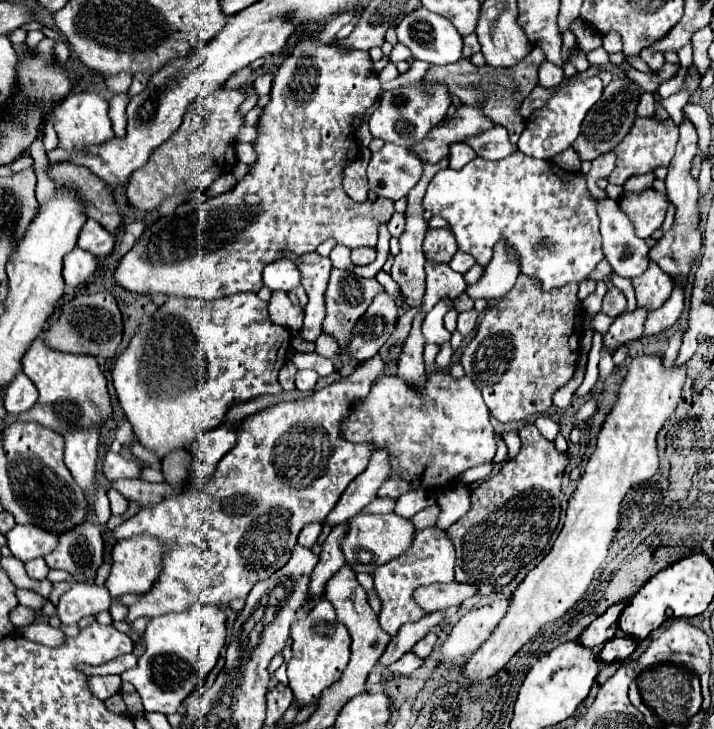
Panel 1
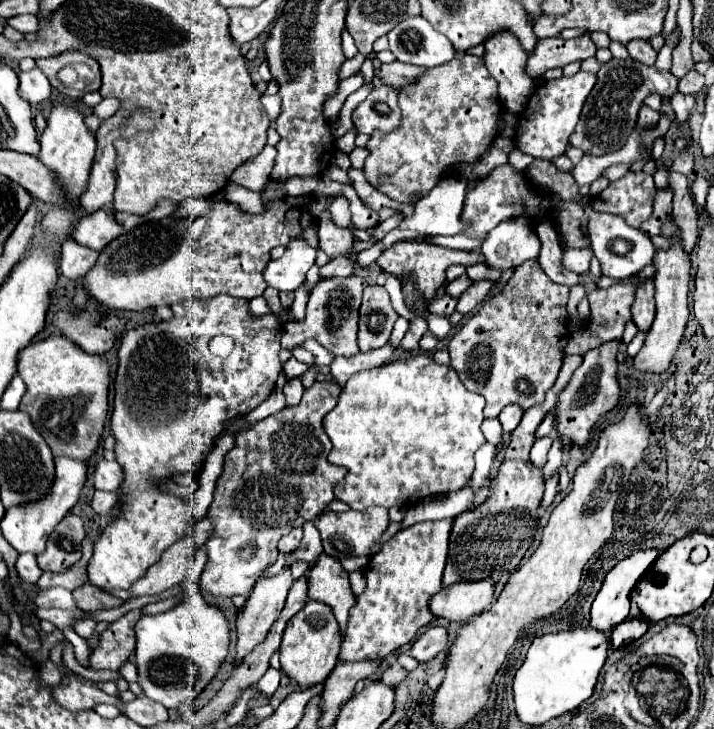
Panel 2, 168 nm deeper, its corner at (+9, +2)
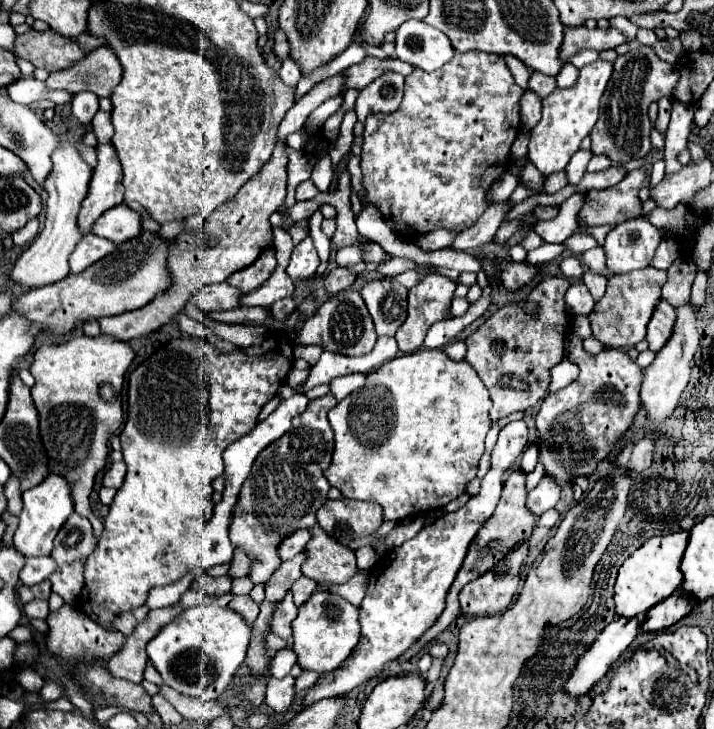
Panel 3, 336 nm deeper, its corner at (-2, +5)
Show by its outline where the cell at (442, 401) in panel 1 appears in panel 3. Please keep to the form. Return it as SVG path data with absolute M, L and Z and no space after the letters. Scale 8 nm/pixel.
M419 348L411 354L401 354L389 362L385 362L381 368L377 368L375 372L367 374L365 386L351 392L345 400L341 400L331 412L329 412L329 422L335 430L335 450L333 450L333 460L329 464L329 468L323 472L323 476L327 478L327 482L341 490L341 494L345 498L355 498L355 500L367 500L367 502L377 502L383 508L383 518L393 520L393 522L403 522L407 518L411 518L413 514L423 514L429 510L437 510L443 508L445 504L449 504L451 500L455 500L457 496L461 496L465 492L465 484L469 480L473 480L477 476L477 466L479 460L485 452L485 434L491 428L491 420L489 420L489 408L491 408L491 398L489 398L489 390L483 386L483 382L477 378L475 370L471 366L467 366L467 362L453 362L441 348L429 350L429 348Z

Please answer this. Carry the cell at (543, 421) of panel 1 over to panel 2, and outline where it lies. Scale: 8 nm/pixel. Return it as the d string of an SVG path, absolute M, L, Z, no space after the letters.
M540 437L536 439L532 451L530 451L530 461L538 467L542 467L546 463L546 455L550 451L550 445L552 445L552 439L550 437Z

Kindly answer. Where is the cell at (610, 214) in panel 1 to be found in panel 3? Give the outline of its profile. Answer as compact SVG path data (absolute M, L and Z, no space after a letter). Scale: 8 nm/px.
M645 218L621 222L607 234L603 244L607 270L611 274L625 274L647 268L661 238L661 232Z

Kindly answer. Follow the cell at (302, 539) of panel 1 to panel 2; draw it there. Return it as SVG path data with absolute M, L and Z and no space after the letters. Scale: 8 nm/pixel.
M292 529L288 535L284 535L278 543L278 551L294 551L302 541L302 529Z

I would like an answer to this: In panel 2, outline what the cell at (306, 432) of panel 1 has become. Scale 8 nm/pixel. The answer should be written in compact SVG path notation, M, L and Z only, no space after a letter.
M316 381L304 391L298 405L284 407L282 411L256 421L248 429L236 433L236 445L224 457L224 469L216 481L214 501L208 509L208 519L214 523L214 529L212 537L206 541L208 563L200 577L202 593L210 593L214 597L248 597L256 579L260 579L264 571L276 561L278 539L284 533L290 533L290 529L300 527L320 515L334 499L334 487L344 479L344 469L328 461L332 443L322 427L322 419L336 405L338 395L340 387L336 381Z

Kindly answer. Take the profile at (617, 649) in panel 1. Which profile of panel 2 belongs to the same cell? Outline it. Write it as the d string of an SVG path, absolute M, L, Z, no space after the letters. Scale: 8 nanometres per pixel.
M640 617L636 619L628 619L628 621L622 621L620 625L616 625L616 629L612 629L612 635L610 635L610 645L614 649L620 649L620 647L626 647L634 641L638 641L648 629L648 623Z

